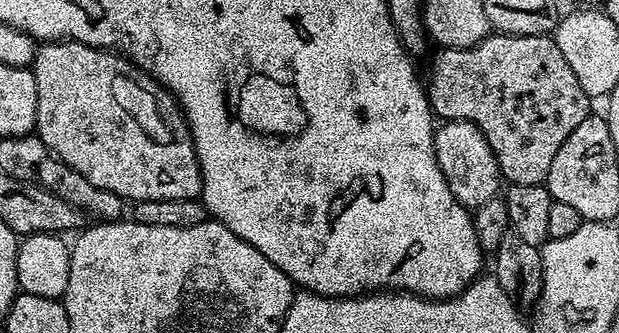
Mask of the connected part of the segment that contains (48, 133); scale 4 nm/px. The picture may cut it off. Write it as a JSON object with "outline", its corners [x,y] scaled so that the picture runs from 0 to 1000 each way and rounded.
{"outline":[[[86,120],[71,126],[58,147],[58,183],[50,198],[55,246],[61,258],[61,342],[58,345],[57,405],[65,411],[74,441],[89,462],[107,498],[126,511],[132,535],[152,547],[152,559],[165,559],[165,571],[178,571],[191,583],[204,607],[223,601],[254,601],[255,595],[317,595],[325,586],[326,544],[323,535],[323,489],[317,471],[317,441],[297,360],[297,339],[276,276],[258,243],[221,204],[204,168],[195,168],[179,150],[147,144],[142,132],[128,132],[124,120]]]}

